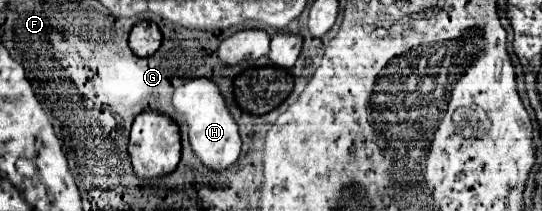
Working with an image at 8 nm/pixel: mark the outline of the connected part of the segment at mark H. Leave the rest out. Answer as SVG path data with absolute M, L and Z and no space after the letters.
M208 77L190 79L182 87L176 89L172 103L174 103L176 111L182 113L188 121L190 145L192 145L194 153L200 157L200 161L204 161L204 165L208 165L216 171L228 169L228 165L232 165L238 159L242 143L240 143L240 135L238 135L238 125L236 125L234 117L230 115L224 95L218 89L218 85Z

